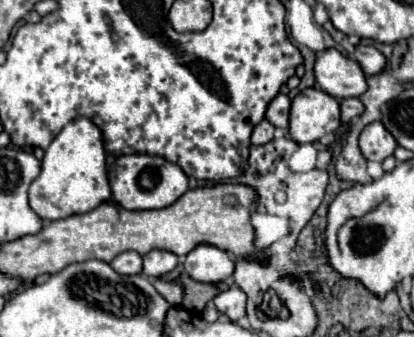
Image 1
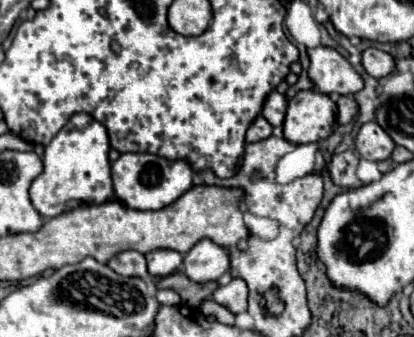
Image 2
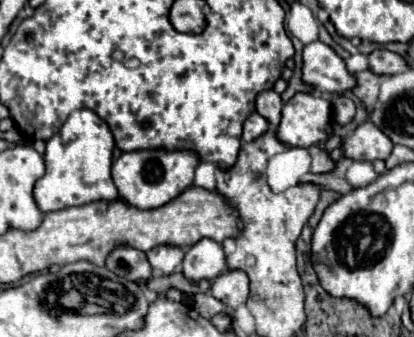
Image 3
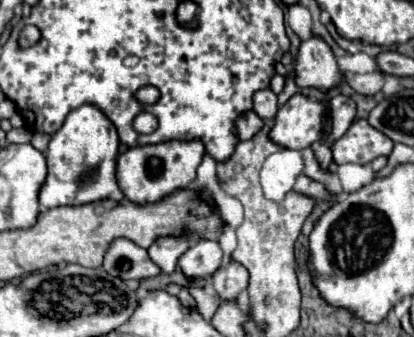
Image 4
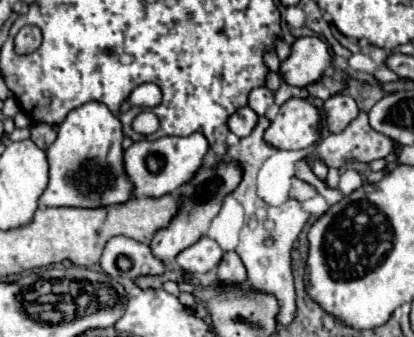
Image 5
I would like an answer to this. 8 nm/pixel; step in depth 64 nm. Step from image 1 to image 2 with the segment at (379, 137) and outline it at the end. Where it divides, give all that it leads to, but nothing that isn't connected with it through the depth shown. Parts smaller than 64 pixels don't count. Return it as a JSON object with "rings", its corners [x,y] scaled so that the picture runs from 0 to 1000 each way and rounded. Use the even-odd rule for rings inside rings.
{"rings":[[[908,362],[879,368],[855,415],[855,439],[865,445],[870,469],[903,475],[903,481],[942,469],[952,433],[957,427],[947,427],[947,409]]]}

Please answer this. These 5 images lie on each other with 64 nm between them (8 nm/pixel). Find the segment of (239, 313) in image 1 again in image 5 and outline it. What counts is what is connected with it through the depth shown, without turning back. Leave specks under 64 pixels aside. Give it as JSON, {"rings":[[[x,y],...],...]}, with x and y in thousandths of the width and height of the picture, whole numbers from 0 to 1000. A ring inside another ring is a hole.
{"rings":[[[546,748],[531,789],[527,789],[527,837],[546,849],[570,849],[594,837],[594,795],[570,748]]]}

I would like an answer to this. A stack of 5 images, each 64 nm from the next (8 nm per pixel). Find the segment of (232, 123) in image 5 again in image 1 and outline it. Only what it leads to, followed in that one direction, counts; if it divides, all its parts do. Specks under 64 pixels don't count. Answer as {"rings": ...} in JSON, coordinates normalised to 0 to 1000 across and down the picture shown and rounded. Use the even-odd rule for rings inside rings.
{"rings":[[[633,356],[618,380],[614,380],[614,392],[609,392],[609,427],[618,427],[618,433],[633,433],[633,427],[647,427],[657,409],[662,409],[662,374],[647,362],[647,356]]]}

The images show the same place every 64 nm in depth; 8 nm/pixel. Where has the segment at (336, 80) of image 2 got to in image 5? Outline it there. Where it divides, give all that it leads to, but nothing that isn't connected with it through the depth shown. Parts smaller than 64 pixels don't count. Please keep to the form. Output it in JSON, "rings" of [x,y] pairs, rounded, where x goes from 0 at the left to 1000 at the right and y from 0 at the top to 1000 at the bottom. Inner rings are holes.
{"rings":[[[768,107],[720,113],[705,136],[700,172],[681,184],[676,226],[705,255],[744,255],[787,226],[802,202],[802,160]]]}

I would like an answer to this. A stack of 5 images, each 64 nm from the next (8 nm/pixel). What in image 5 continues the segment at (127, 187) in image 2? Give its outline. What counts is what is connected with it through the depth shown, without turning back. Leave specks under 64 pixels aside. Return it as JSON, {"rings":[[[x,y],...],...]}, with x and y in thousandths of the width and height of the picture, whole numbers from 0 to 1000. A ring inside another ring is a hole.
{"rings":[[[478,392],[444,404],[444,409],[396,404],[372,421],[357,421],[357,415],[324,421],[300,451],[300,510],[319,546],[319,582],[324,588],[333,588],[333,582],[386,588],[396,576],[430,564],[440,546],[459,540],[464,522],[478,510],[498,451],[502,451],[502,421]]]}

